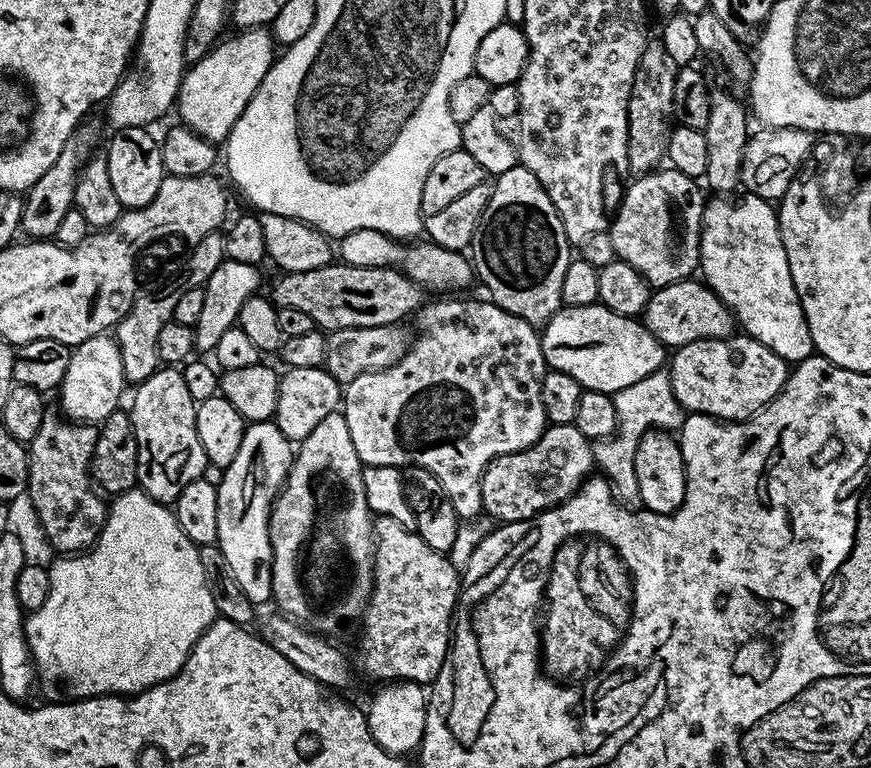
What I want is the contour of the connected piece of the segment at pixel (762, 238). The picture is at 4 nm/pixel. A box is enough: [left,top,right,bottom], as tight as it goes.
[700,193,815,364]

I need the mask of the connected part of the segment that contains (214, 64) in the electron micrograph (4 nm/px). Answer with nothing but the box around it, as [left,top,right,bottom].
[174,28,274,142]

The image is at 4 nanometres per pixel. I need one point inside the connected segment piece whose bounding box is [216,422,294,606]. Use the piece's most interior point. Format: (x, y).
(245, 504)

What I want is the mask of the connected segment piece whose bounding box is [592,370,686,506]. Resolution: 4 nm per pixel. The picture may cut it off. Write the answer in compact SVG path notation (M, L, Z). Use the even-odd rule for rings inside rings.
M664 370L650 374L650 378L642 378L642 382L634 382L634 386L618 390L612 401L616 411L616 431L607 440L593 443L592 459L595 467L611 484L616 499L621 504L636 506L640 504L640 495L638 478L634 474L634 450L638 450L642 434L653 431L654 426L679 426L683 424L686 413L674 398L670 378Z

